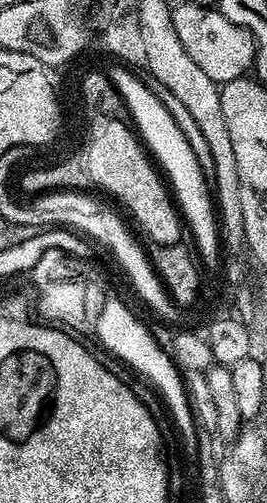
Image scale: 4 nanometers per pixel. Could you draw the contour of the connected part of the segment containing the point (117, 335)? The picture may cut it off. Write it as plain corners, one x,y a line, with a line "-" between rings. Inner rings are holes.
120,298
107,301
102,306
102,316
98,316
98,324
94,331
95,337
100,337
100,342
116,358
121,358
128,366
133,366
140,374
145,374
154,385
160,389
164,397
165,407
175,407
176,418
180,426
176,432
188,438
188,446
192,446
192,438
198,434
196,423
192,421
192,410
188,406
188,395
184,385
181,371
175,361
159,348
159,344
151,331
132,315
130,307

